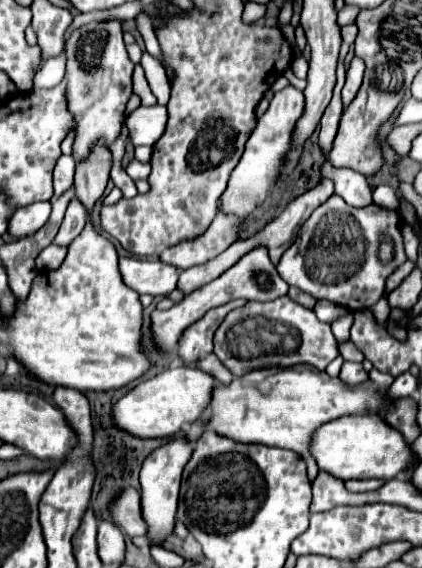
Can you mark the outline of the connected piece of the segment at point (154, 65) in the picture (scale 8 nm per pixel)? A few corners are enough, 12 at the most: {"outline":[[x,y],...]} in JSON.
{"outline":[[143,53],[141,67],[157,103],[167,105],[169,81],[163,65]]}

